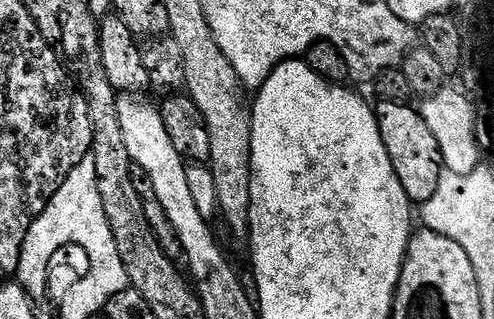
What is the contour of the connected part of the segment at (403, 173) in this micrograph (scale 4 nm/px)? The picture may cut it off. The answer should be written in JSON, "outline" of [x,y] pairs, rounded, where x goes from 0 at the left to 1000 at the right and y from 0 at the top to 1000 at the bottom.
{"outline":[[[777,317],[769,332],[759,332],[757,351],[769,386],[773,448],[781,448],[781,473],[806,549],[806,574],[814,574],[814,599],[822,599],[828,630],[836,636],[870,627],[887,589],[889,552],[901,536],[901,520],[889,448],[879,436],[852,345],[808,329],[802,317]]]}

